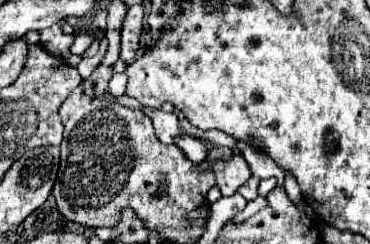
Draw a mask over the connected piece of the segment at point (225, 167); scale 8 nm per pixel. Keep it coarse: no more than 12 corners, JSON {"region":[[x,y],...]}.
{"region":[[234,151],[230,161],[216,161],[212,171],[222,195],[234,195],[252,175]]}

